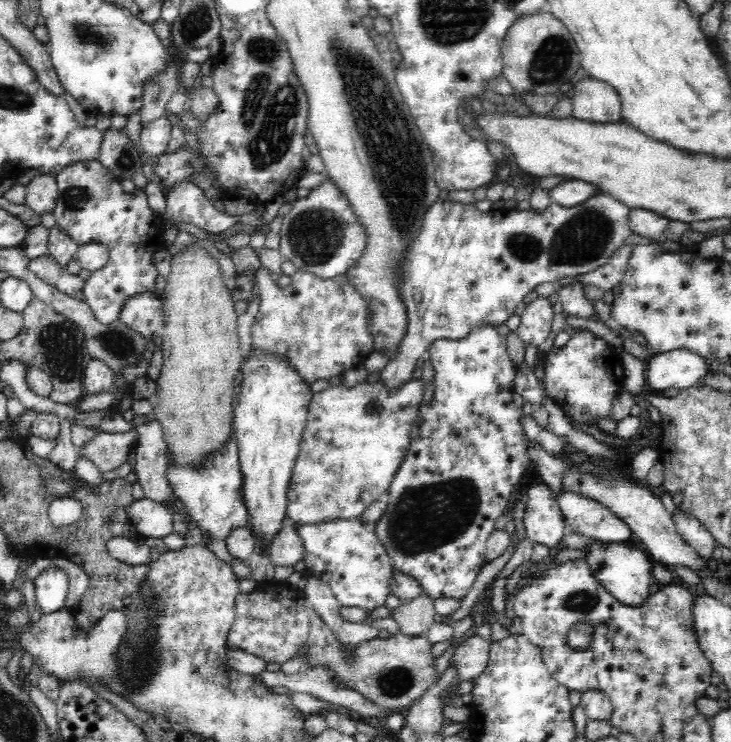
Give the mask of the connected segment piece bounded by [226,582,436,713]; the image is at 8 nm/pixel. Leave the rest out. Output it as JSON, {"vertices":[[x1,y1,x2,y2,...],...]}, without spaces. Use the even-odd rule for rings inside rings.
{"vertices":[[260,582,250,593,238,593,235,598,235,621,228,633,226,640,228,650,241,648,248,654,253,654,264,660,266,664,275,662,284,664,287,660,301,656,310,669,324,667,332,673,330,681,334,681,340,687,348,687,358,692,366,700,384,708,387,712,399,713,409,704,416,703,425,694,427,688,435,683,434,658,430,654,430,643,425,635,406,636,402,633,390,635,381,639,360,642,358,646,341,644,332,631,316,615,305,595,299,593,285,582]]}

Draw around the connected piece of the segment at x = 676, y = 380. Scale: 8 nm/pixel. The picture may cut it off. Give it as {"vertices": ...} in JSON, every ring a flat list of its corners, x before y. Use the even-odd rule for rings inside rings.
{"vertices":[[685,349,651,355,646,364,650,393,661,393,668,388,690,388,710,372,708,361]]}

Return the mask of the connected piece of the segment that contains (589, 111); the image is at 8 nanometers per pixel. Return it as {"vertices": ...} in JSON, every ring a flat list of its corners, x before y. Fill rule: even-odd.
{"vertices":[[589,76,582,79,573,90,570,116,598,124,618,123,621,100,611,84]]}

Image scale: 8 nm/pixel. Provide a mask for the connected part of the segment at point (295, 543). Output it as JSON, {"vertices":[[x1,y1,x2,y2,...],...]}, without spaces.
{"vertices":[[286,520,270,545,268,558,275,566,292,566,303,558,304,551,296,525]]}

